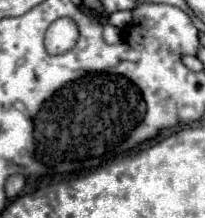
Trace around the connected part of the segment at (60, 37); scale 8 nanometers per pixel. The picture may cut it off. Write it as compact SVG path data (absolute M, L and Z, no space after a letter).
M58 18L50 28L46 30L44 36L44 46L50 54L62 54L74 48L78 40L78 28L70 18Z

